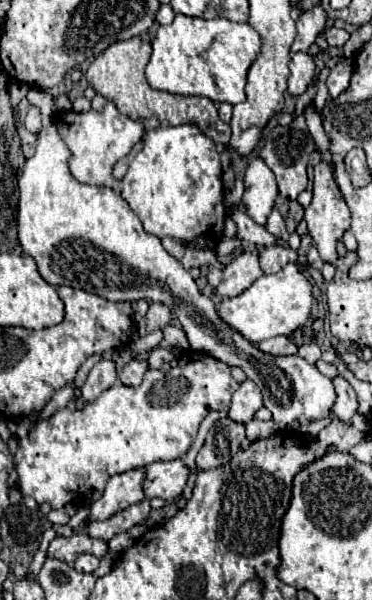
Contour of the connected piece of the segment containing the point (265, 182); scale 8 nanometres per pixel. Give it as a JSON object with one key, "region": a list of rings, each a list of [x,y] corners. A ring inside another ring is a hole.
{"region":[[[254,157],[248,163],[244,185],[246,185],[246,191],[244,191],[242,201],[246,203],[246,209],[248,209],[246,213],[258,225],[266,225],[268,215],[278,195],[278,185],[276,185],[272,169],[260,157]]]}

